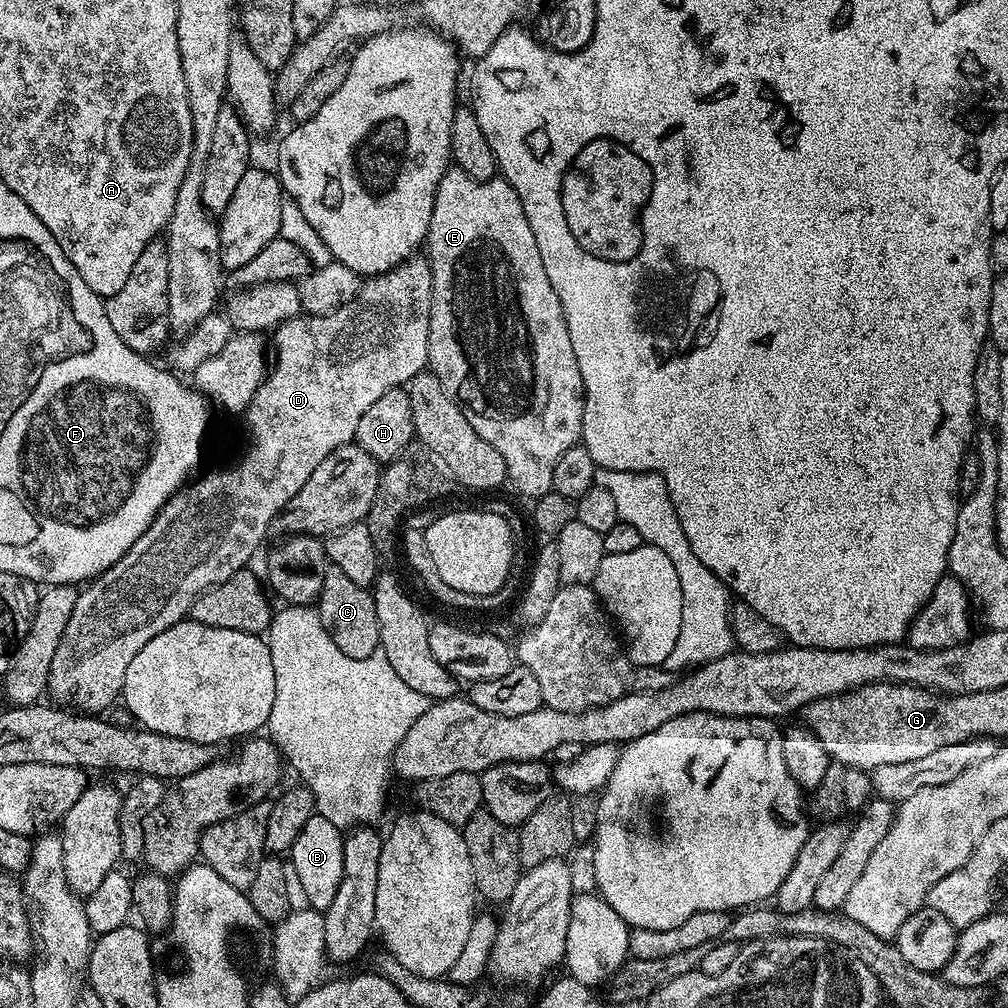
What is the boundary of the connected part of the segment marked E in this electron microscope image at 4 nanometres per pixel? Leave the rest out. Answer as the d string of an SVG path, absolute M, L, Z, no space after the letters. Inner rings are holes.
M452 166L445 172L442 182L438 182L438 190L434 198L434 210L430 214L430 226L426 237L426 259L432 271L432 297L430 298L430 346L428 347L428 368L442 382L442 390L466 414L470 426L502 454L502 462L506 462L508 480L524 496L535 498L545 496L552 491L554 482L554 466L558 458L566 454L582 440L582 410L584 409L584 383L582 370L578 370L578 358L574 358L574 346L570 346L570 334L566 330L566 318L562 314L562 302L558 302L558 294L554 294L554 286L550 286L550 278L546 278L546 270L542 267L542 254L538 254L538 242L534 242L534 230L530 230L530 222L526 222L526 214L522 210L520 195L503 178L490 180L472 180L470 174Z

